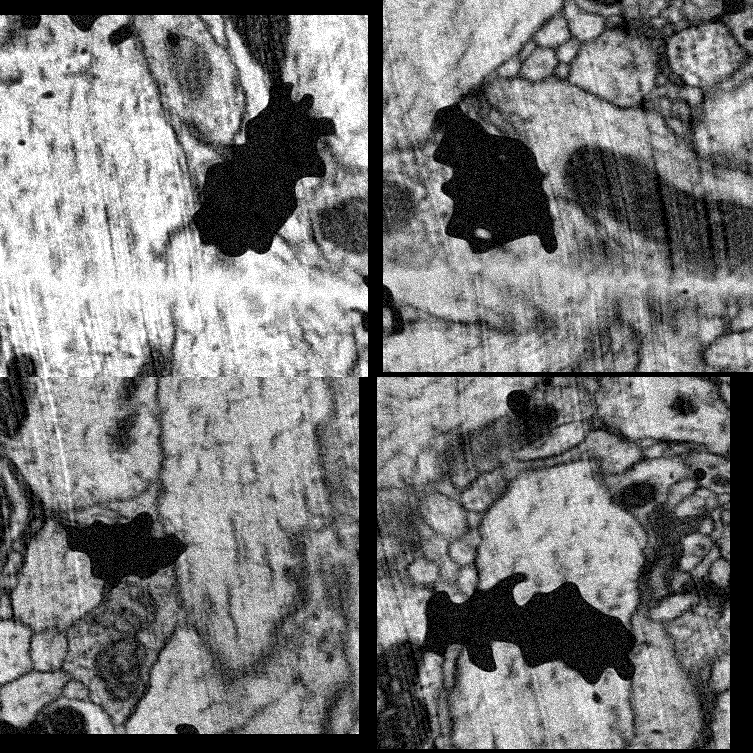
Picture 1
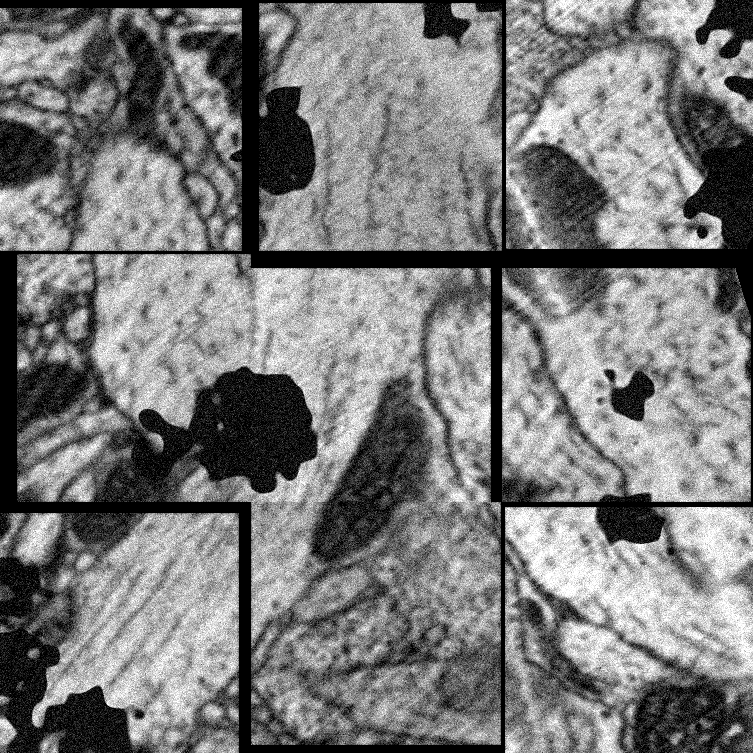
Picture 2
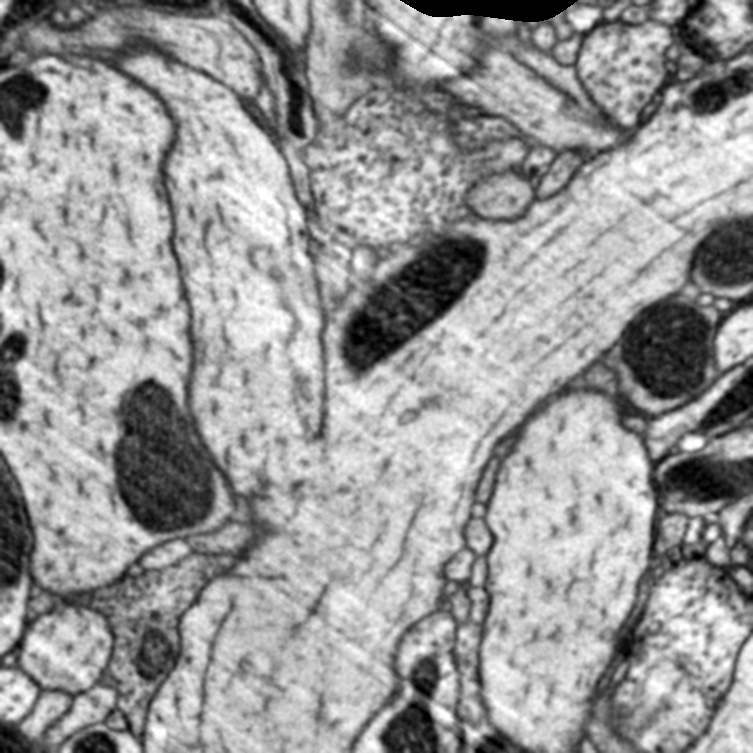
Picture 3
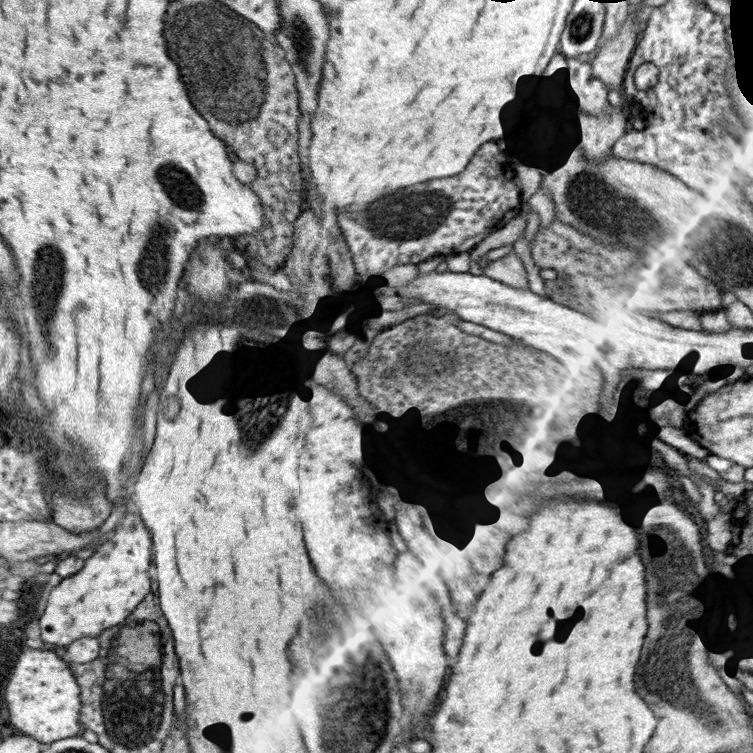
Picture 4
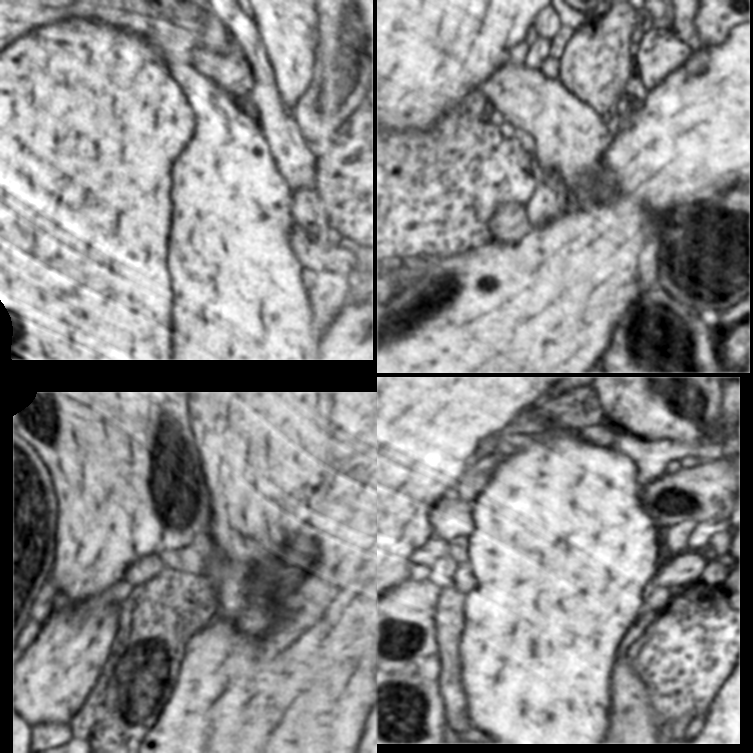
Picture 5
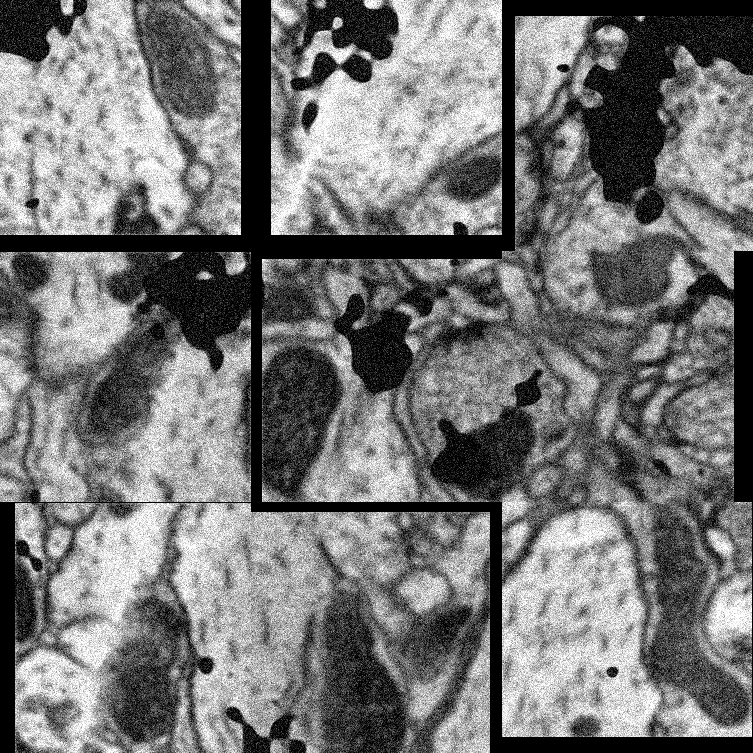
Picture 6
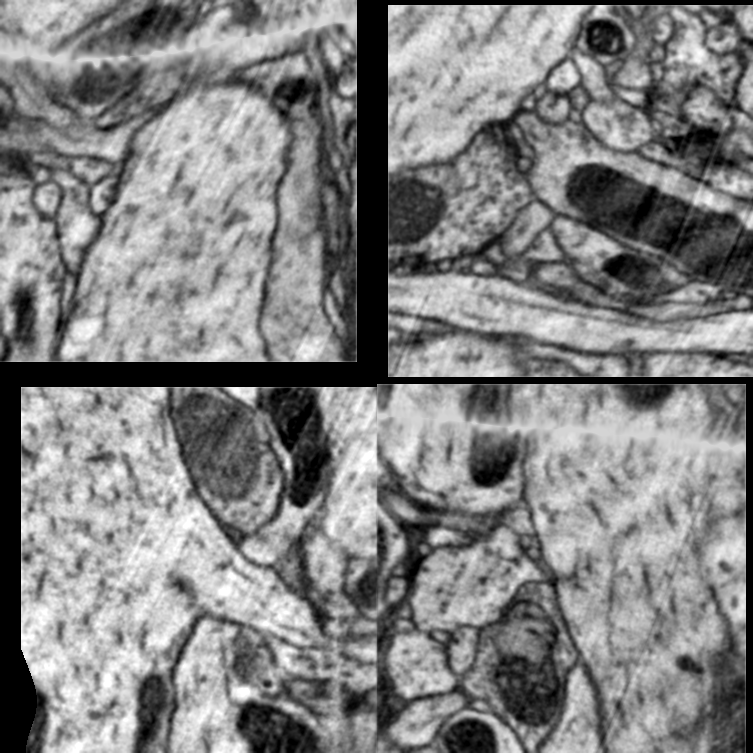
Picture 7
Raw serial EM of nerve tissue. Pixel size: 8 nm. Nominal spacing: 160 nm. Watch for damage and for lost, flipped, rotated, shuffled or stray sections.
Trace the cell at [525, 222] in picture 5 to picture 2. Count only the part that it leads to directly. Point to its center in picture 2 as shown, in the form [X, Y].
[334, 591]

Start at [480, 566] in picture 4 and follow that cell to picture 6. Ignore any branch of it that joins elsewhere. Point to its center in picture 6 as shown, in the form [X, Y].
[515, 540]

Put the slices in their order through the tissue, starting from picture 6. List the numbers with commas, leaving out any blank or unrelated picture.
6, 4, 7, 1, 5, 3, 2

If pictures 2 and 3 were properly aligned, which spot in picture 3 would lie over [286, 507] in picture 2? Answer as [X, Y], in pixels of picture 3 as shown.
[505, 283]

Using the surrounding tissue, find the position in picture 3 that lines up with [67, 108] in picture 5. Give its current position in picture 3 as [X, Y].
[59, 124]

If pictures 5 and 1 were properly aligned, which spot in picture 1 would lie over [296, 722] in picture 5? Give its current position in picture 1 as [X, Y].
[281, 708]

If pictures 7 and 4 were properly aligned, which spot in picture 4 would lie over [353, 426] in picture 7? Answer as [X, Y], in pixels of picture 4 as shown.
[359, 48]

